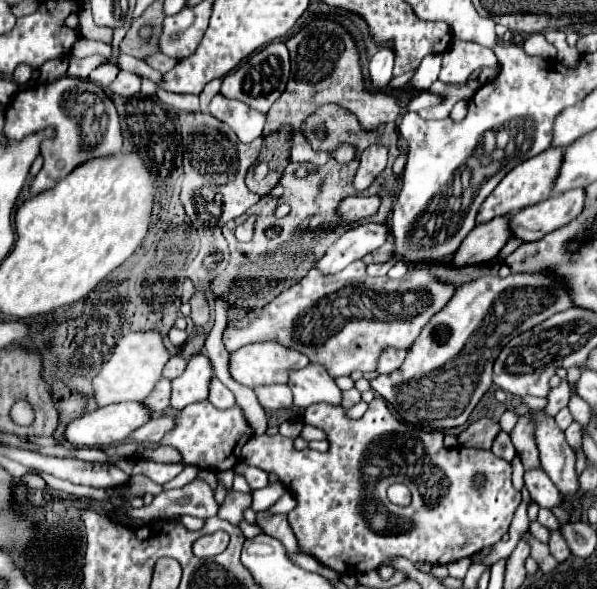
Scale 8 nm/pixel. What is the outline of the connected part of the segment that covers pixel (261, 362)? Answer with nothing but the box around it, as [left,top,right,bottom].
[229,341,309,389]

